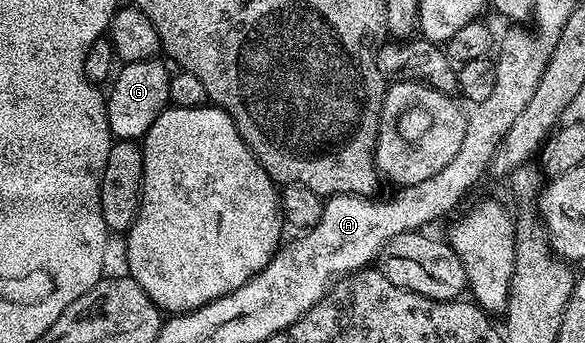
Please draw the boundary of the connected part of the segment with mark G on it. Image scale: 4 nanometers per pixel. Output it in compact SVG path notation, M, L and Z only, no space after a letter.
M160 59L140 60L130 64L121 64L116 69L107 88L105 109L109 119L109 130L118 140L140 141L151 130L155 118L165 111L169 104L170 69L160 64Z

